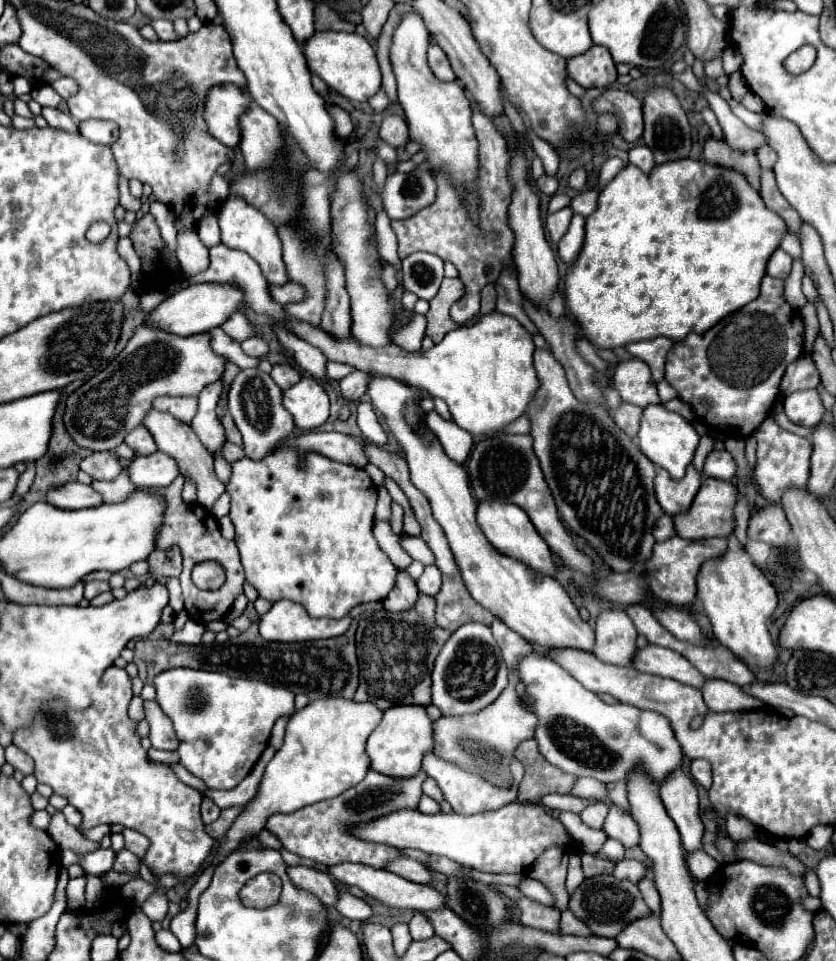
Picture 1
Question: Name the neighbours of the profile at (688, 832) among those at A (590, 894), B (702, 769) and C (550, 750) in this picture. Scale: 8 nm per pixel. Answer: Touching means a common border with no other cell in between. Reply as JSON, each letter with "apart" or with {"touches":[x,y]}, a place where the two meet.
{"A":"apart","B":{"touches":[691,777]},"C":{"touches":[669,773]}}

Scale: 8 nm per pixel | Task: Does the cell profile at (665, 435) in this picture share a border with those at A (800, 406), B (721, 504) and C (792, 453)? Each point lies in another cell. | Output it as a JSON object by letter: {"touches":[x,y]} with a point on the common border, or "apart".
{"A":"apart","B":"apart","C":"apart"}

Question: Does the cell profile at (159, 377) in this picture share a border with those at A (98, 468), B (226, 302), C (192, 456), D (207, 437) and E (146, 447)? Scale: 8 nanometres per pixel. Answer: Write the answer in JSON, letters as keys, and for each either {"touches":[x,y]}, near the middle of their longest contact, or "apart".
{"A":{"touches":[103,451]},"B":{"touches":[174,332]},"C":{"touches":[145,415]},"D":{"touches":[207,385]},"E":{"touches":[131,430]}}

